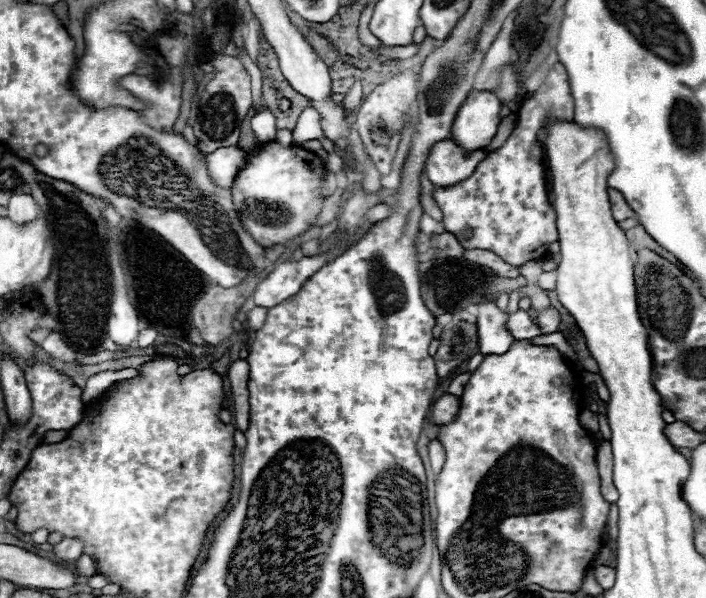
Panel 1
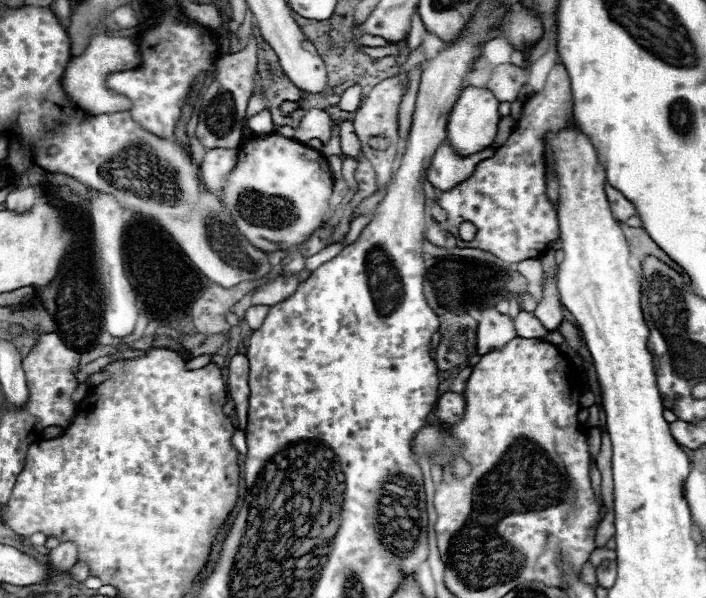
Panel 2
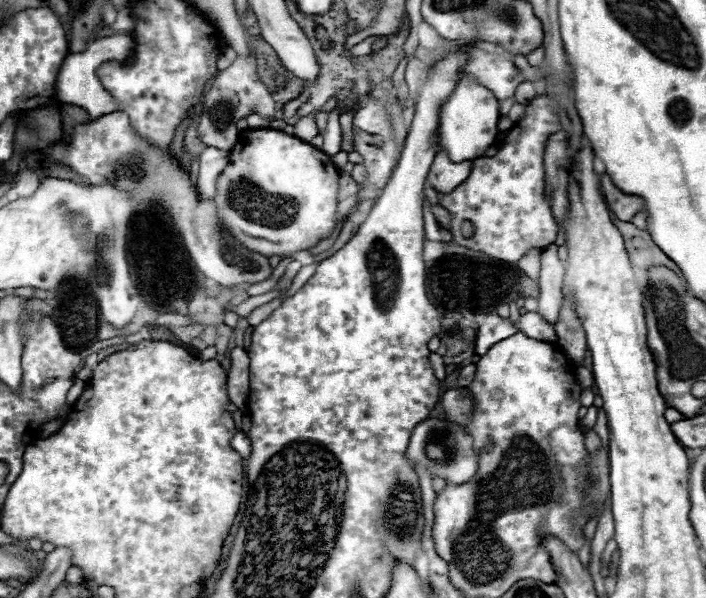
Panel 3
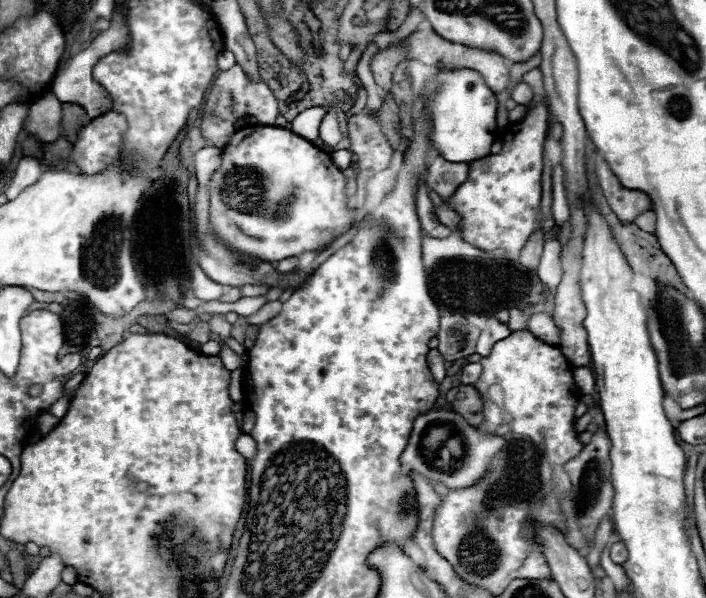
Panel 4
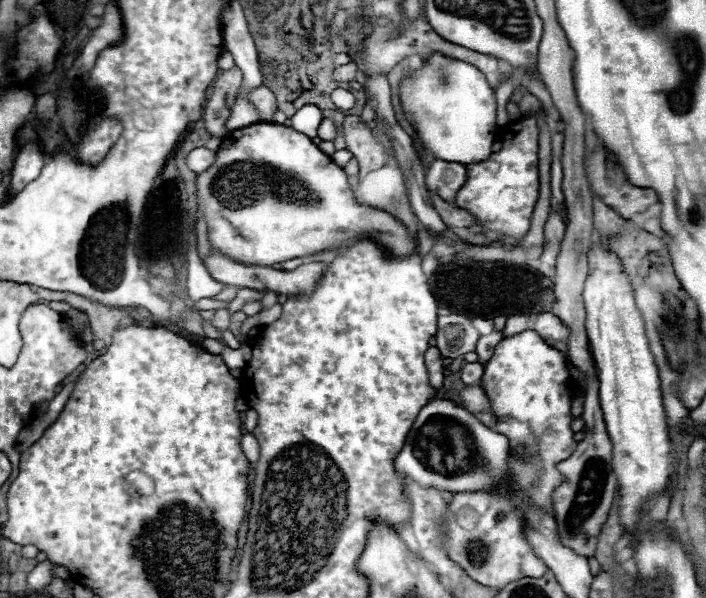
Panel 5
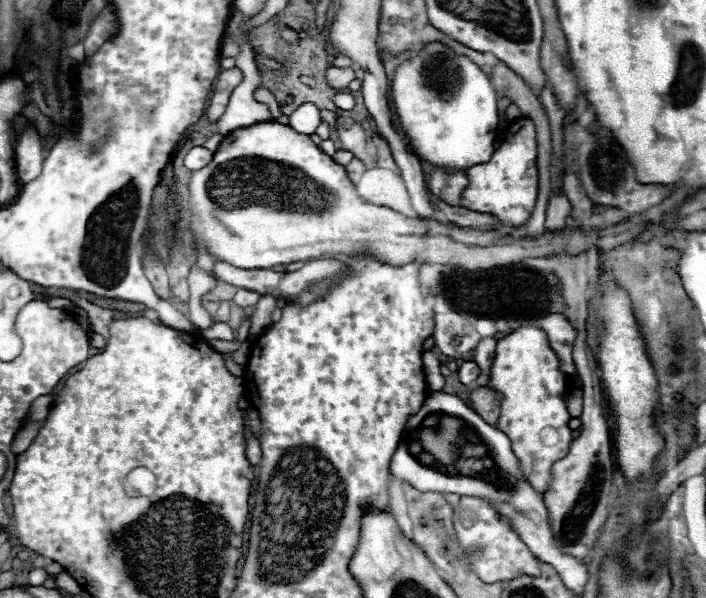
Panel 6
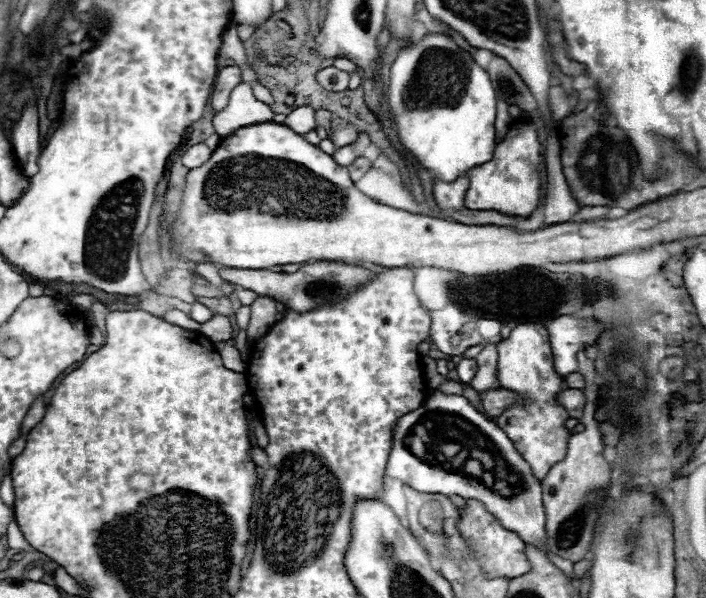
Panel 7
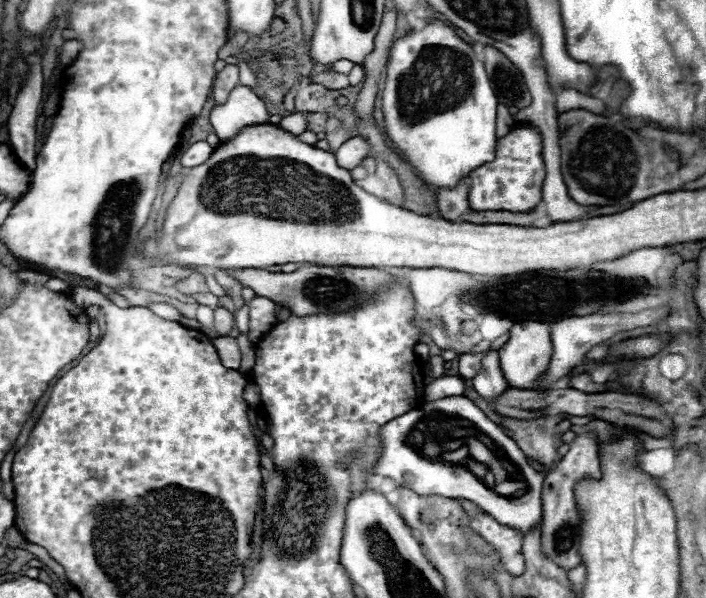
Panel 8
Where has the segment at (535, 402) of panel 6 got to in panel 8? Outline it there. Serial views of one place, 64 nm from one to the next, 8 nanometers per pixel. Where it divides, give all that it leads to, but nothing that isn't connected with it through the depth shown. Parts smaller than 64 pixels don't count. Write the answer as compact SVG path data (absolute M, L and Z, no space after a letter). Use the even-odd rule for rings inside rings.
M524 320L524 322L514 322L510 328L510 338L508 342L500 348L500 368L504 378L512 388L520 390L538 390L536 388L536 378L542 376L548 370L550 358L552 358L552 338L550 338L550 324L546 322L534 322L534 320ZM544 416L538 420L516 420L502 418L502 426L514 432L516 444L524 450L526 456L538 460L546 468L550 468L556 460L560 460L554 446L554 428L566 416Z

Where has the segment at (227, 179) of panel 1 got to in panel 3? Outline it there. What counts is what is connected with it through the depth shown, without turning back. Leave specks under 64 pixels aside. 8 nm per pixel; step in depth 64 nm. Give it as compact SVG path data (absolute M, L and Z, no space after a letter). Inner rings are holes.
M208 146L198 156L198 182L196 190L200 198L212 198L216 194L216 178L226 168L228 152Z

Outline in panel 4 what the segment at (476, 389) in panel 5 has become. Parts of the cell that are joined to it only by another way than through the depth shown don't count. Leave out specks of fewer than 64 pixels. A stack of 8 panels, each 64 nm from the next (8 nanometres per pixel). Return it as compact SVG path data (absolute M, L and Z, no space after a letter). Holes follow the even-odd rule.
M458 386L448 392L448 404L470 424L482 422L482 396L474 386Z

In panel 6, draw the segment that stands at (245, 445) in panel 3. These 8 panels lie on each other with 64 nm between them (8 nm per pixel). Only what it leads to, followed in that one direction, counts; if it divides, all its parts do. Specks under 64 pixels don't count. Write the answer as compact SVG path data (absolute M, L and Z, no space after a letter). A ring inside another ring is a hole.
M250 436L250 438L246 440L246 456L248 456L248 460L250 460L254 466L258 466L258 464L262 462L260 442L258 442L254 436Z

